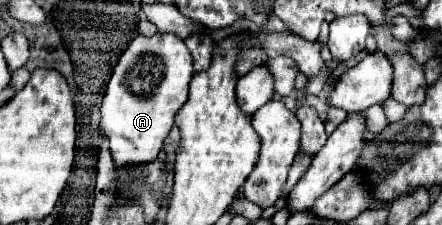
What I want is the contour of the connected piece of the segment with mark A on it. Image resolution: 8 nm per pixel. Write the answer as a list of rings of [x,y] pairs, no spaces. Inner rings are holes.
[[[154,33],[150,37],[138,35],[132,39],[128,49],[120,55],[114,73],[106,85],[102,107],[100,129],[110,141],[110,151],[116,165],[128,163],[148,163],[158,157],[164,139],[168,137],[176,111],[188,99],[188,83],[194,75],[192,53],[188,51],[184,39],[174,33]],[[136,67],[136,77],[142,77],[146,89],[142,95],[132,93],[126,79]]]

